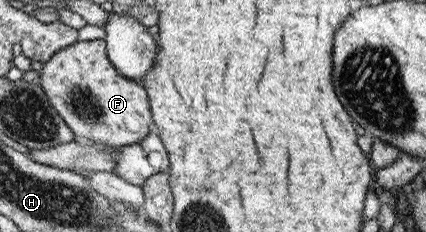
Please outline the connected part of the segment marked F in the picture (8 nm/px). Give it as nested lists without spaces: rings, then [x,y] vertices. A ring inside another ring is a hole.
[[[105,38],[76,41],[62,48],[44,62],[38,78],[42,80],[40,84],[43,93],[48,96],[52,107],[68,125],[74,137],[85,137],[109,148],[122,148],[143,141],[153,131],[153,118],[146,88],[142,83],[118,73],[108,59]]]

